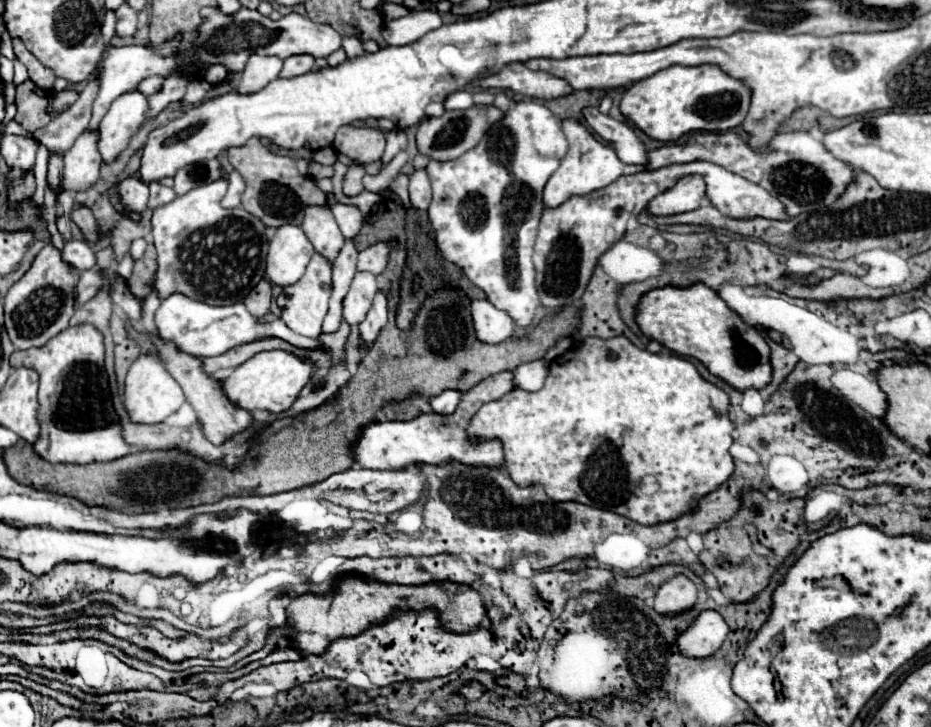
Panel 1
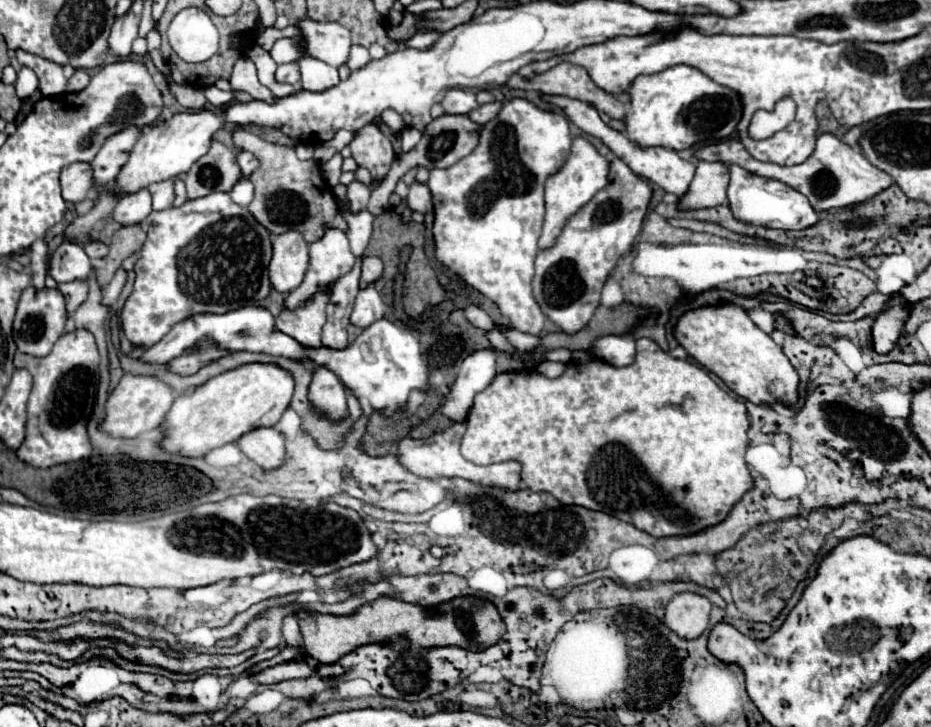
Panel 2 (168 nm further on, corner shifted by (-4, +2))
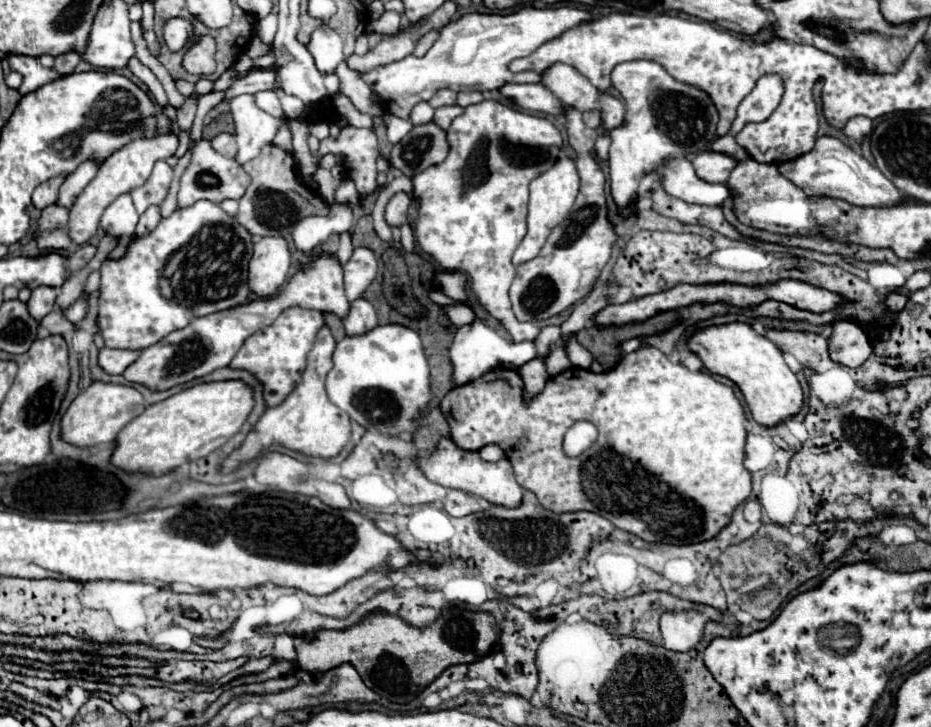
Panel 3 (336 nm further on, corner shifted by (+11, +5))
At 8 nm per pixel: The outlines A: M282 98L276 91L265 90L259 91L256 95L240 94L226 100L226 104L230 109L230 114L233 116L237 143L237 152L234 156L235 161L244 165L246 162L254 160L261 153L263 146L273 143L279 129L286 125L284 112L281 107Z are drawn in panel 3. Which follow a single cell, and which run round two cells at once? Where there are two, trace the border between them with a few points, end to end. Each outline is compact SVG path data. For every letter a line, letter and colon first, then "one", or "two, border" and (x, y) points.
A: two, border (255, 96), (255, 103), (259, 107), (272, 115), (283, 118)

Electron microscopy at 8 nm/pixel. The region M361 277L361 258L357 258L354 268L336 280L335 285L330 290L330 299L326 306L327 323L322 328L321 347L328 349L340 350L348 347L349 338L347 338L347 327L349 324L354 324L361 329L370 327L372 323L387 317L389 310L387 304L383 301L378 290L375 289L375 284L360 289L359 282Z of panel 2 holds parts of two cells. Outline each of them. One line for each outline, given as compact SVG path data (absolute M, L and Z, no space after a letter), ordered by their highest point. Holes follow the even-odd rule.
M357 258L354 268L336 280L330 290L330 299L326 306L327 323L322 328L321 347L340 350L348 347L347 327L359 293L361 277L361 258Z
M373 284L365 289L359 289L350 321L351 324L361 327L363 330L377 320L387 317L386 312L389 313L387 304L385 304L378 290L375 289L375 284Z

